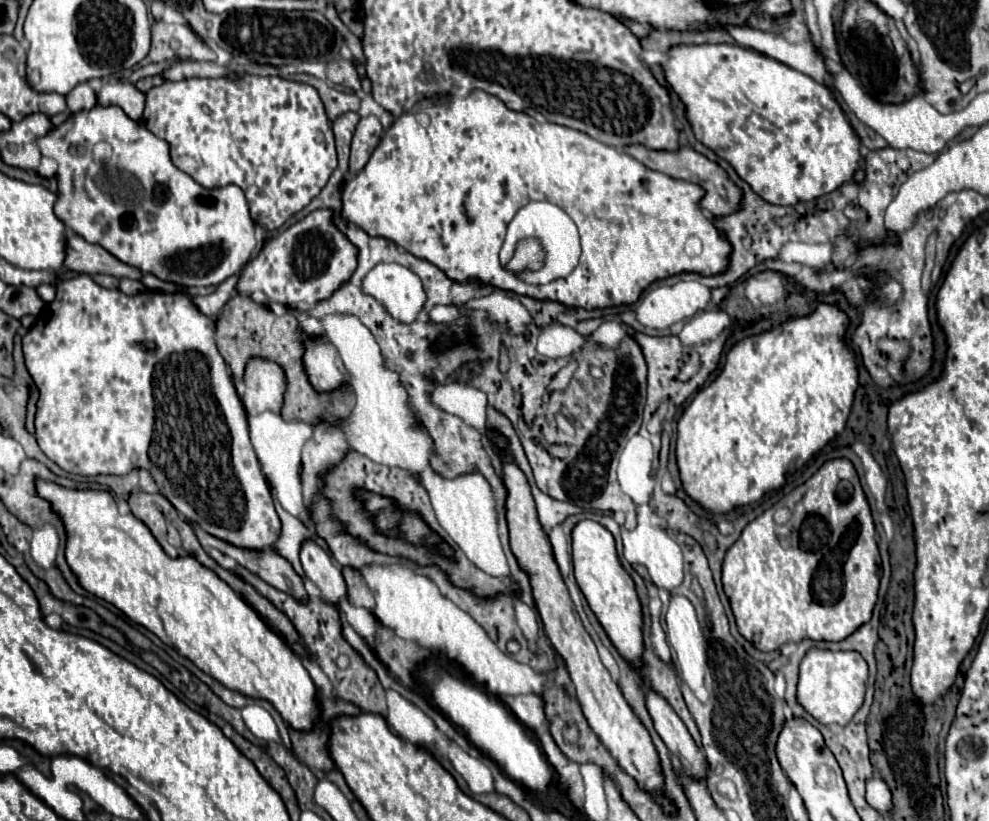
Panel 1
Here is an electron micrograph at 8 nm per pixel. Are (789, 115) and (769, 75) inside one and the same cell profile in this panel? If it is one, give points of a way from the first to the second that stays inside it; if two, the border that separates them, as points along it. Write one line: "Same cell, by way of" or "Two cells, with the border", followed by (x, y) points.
Same cell, by way of (791, 113)

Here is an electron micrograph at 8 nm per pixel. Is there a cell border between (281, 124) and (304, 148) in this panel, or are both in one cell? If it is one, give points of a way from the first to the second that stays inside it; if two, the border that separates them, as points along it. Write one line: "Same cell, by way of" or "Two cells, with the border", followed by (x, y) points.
Same cell, by way of (290, 124), (291, 143)

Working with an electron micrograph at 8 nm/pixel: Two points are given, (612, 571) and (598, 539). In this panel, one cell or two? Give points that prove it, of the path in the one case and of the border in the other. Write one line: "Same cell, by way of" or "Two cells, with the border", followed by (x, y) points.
Same cell, by way of (602, 563)

